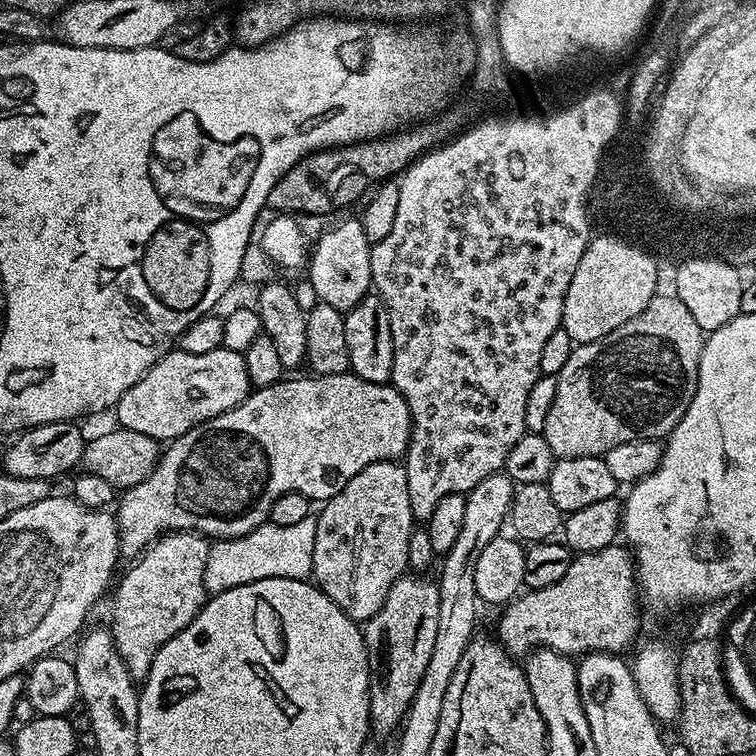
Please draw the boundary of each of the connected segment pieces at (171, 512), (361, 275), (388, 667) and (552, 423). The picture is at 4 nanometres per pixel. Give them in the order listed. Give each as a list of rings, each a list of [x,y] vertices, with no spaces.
[[[351,371],[342,374],[330,374],[329,376],[303,375],[298,377],[297,380],[282,378],[277,384],[249,391],[248,395],[244,397],[244,401],[238,406],[234,406],[228,412],[218,414],[213,420],[207,420],[198,426],[194,426],[189,432],[179,436],[177,440],[171,441],[161,451],[156,469],[145,480],[138,482],[138,486],[123,489],[118,503],[115,505],[114,515],[116,524],[119,526],[118,538],[120,539],[121,557],[139,557],[148,545],[156,543],[161,536],[167,536],[171,531],[197,532],[200,536],[212,540],[229,540],[230,538],[245,536],[268,520],[270,506],[274,506],[274,502],[282,494],[297,492],[310,502],[316,502],[316,500],[317,502],[323,502],[334,494],[338,494],[338,490],[342,490],[342,486],[346,486],[346,482],[350,482],[350,478],[354,478],[354,474],[358,474],[358,470],[383,460],[399,461],[407,453],[408,444],[412,441],[410,410],[402,398],[402,394],[398,394],[398,390],[392,387],[391,383],[366,382],[352,375]]]
[[[359,219],[344,220],[336,224],[328,233],[315,241],[310,252],[306,269],[306,279],[318,290],[321,304],[334,306],[334,310],[346,313],[362,298],[369,295],[372,288],[372,271],[370,270],[370,241],[362,230]]]
[[[405,574],[399,576],[394,582],[394,586],[390,586],[390,594],[386,594],[386,598],[382,602],[382,610],[378,610],[378,614],[374,614],[374,618],[370,618],[363,625],[364,645],[366,646],[366,654],[368,655],[368,719],[370,728],[373,733],[376,732],[380,736],[388,736],[397,731],[404,723],[404,715],[408,712],[410,702],[414,698],[414,694],[418,690],[418,682],[422,682],[422,674],[426,674],[426,665],[430,663],[430,654],[434,650],[434,638],[438,634],[438,583],[435,579],[424,580],[420,574]]]
[[[658,294],[630,322],[622,322],[618,330],[606,338],[573,347],[566,366],[555,376],[558,394],[546,418],[542,435],[550,442],[550,450],[561,460],[583,456],[604,456],[614,446],[635,440],[660,440],[667,437],[686,414],[698,386],[698,366],[702,358],[706,333],[682,306],[675,294]]]

